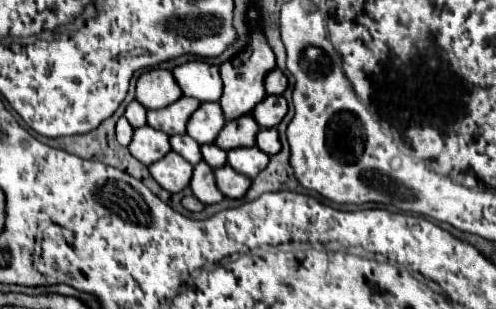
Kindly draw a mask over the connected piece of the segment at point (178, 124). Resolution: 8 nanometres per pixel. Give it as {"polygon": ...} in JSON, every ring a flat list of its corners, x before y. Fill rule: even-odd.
{"polygon":[[179,98,177,102,159,108,159,110,147,110,147,124,155,130,161,130,169,136,173,134,185,134,185,126,189,116,199,108,199,100,195,98]]}

